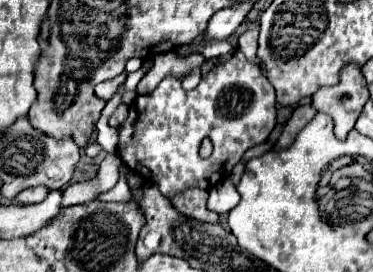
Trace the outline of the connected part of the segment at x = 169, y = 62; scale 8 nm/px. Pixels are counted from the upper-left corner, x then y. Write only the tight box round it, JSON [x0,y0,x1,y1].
[136,53,204,95]

